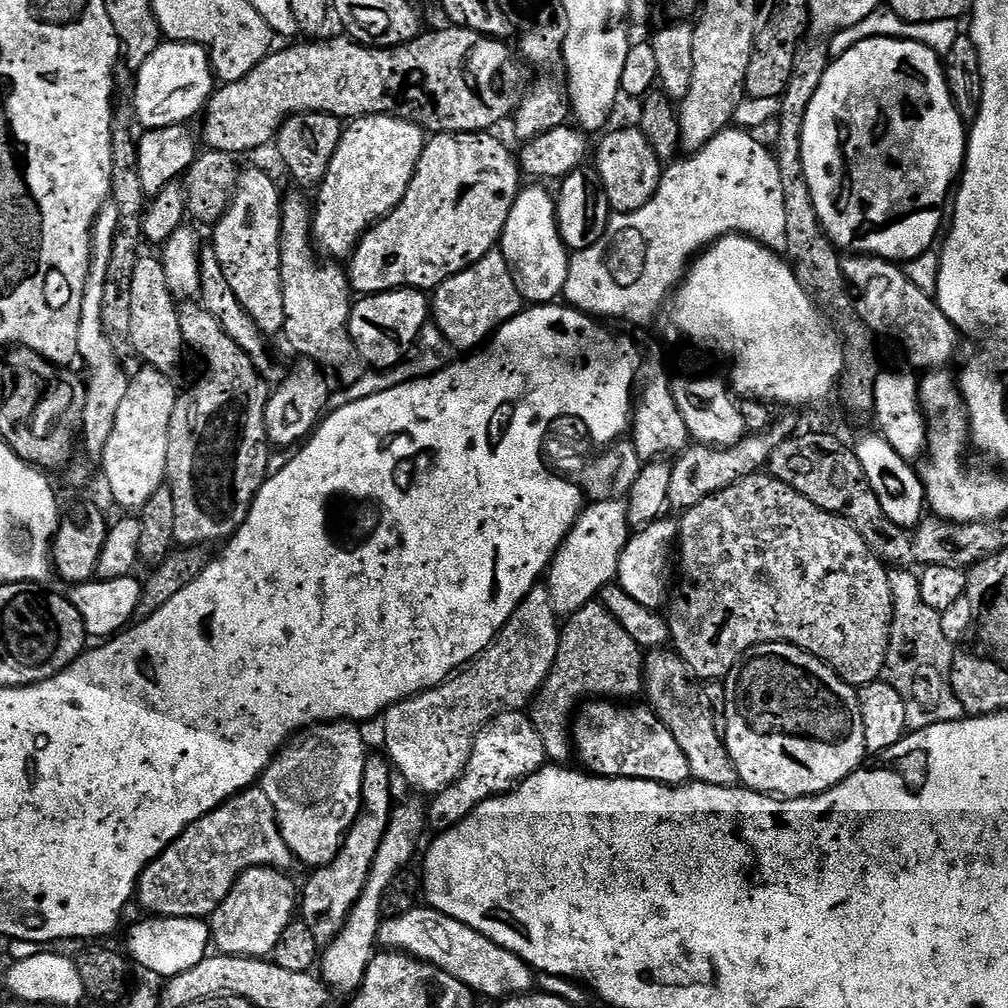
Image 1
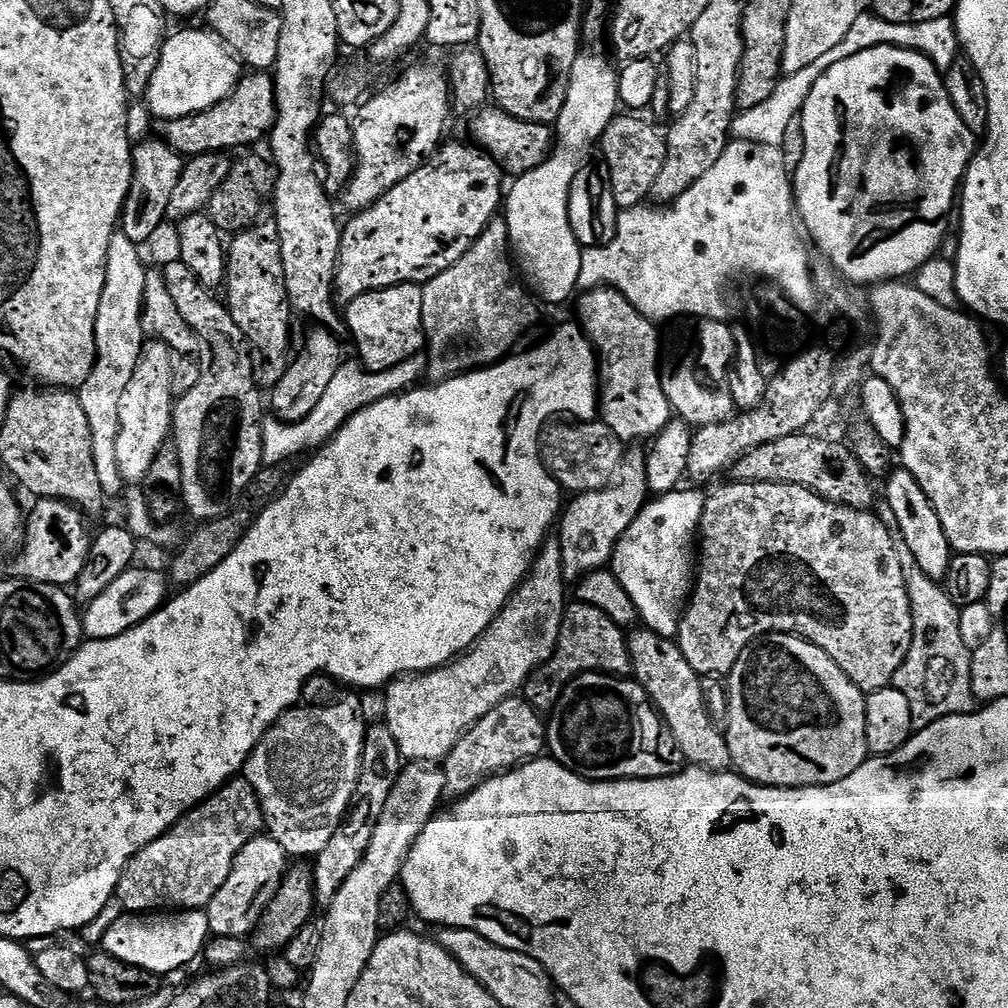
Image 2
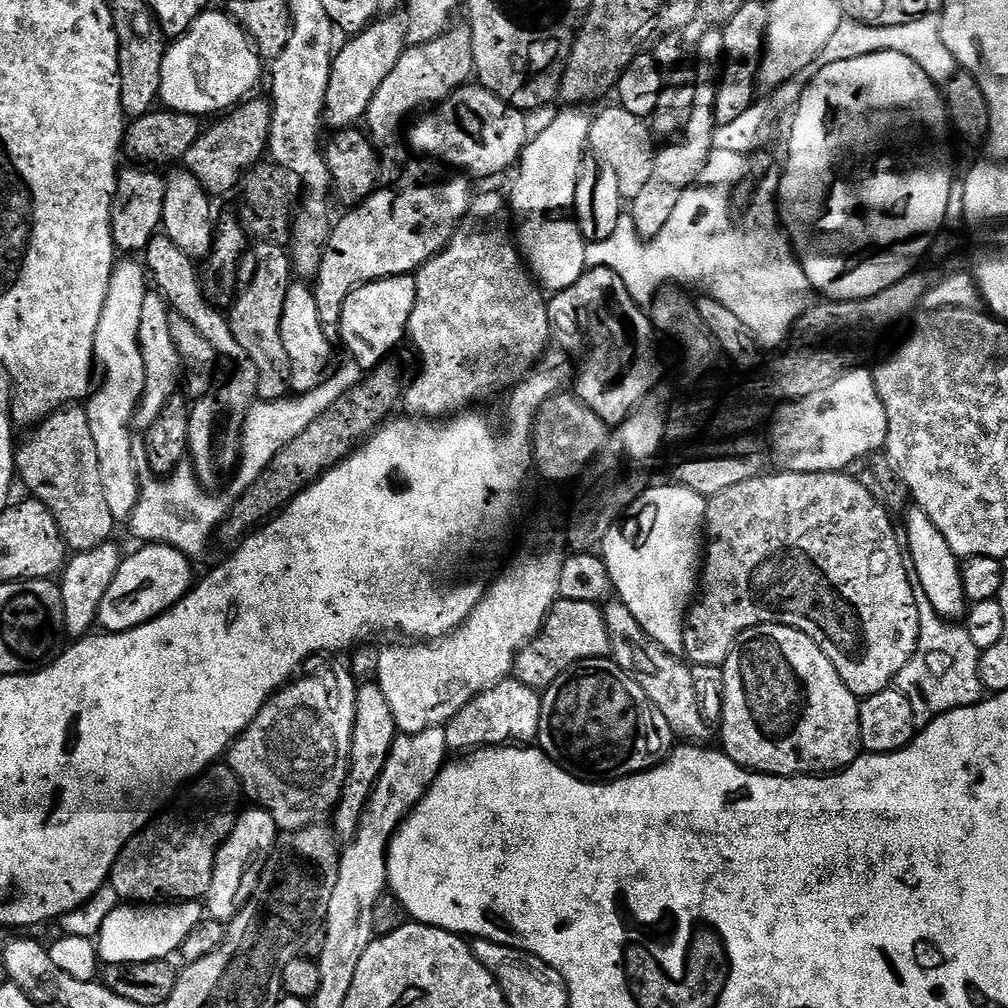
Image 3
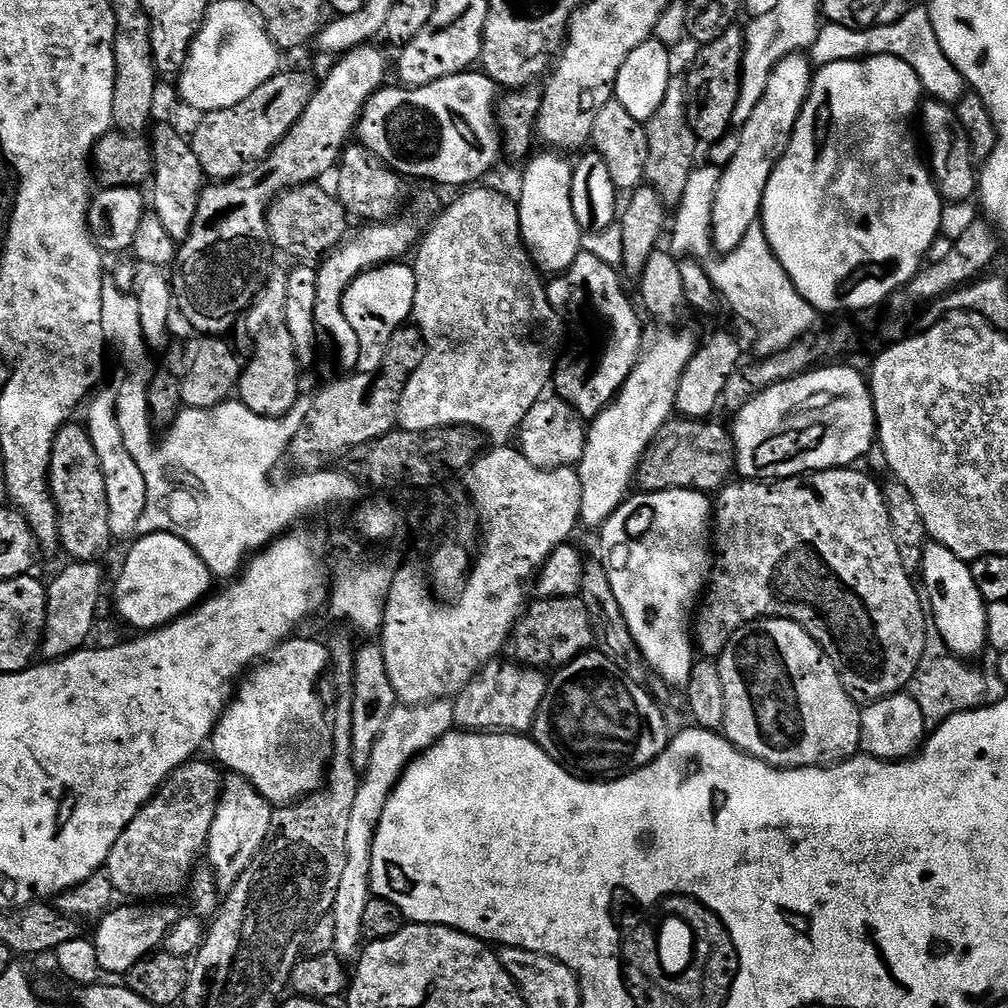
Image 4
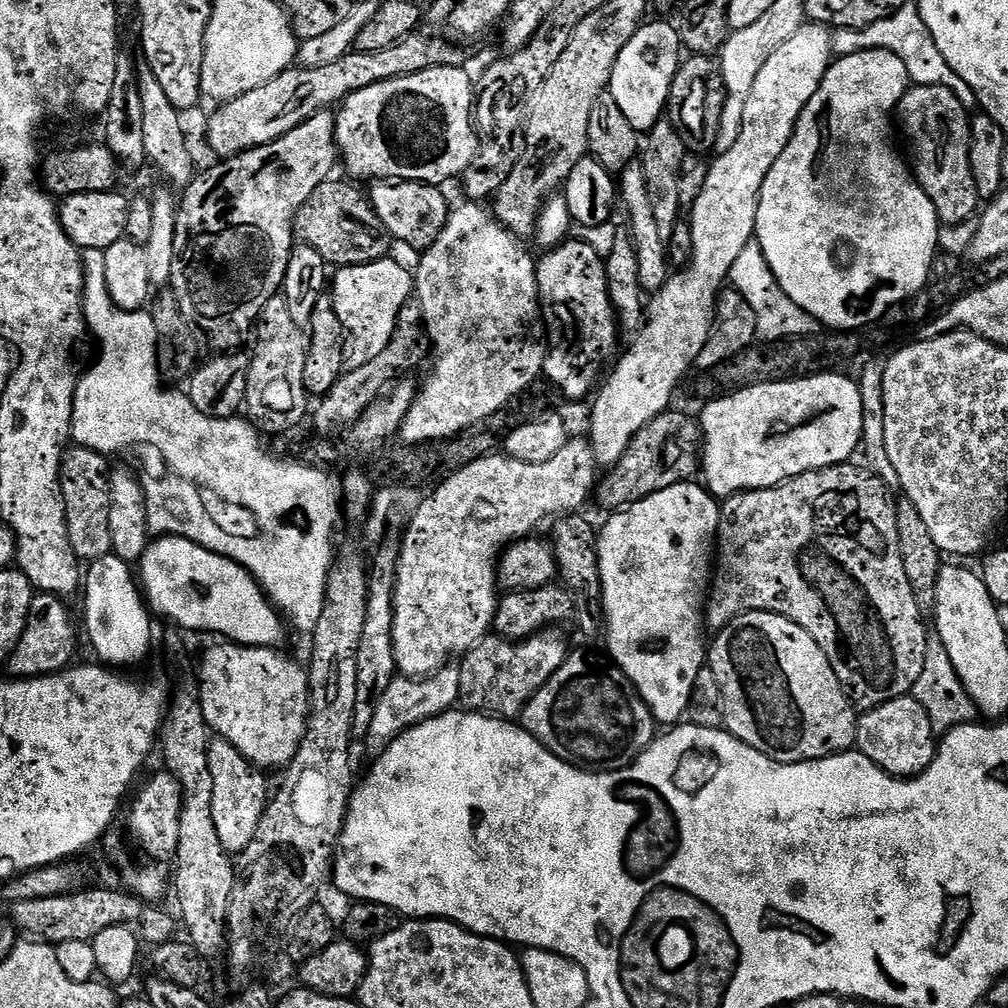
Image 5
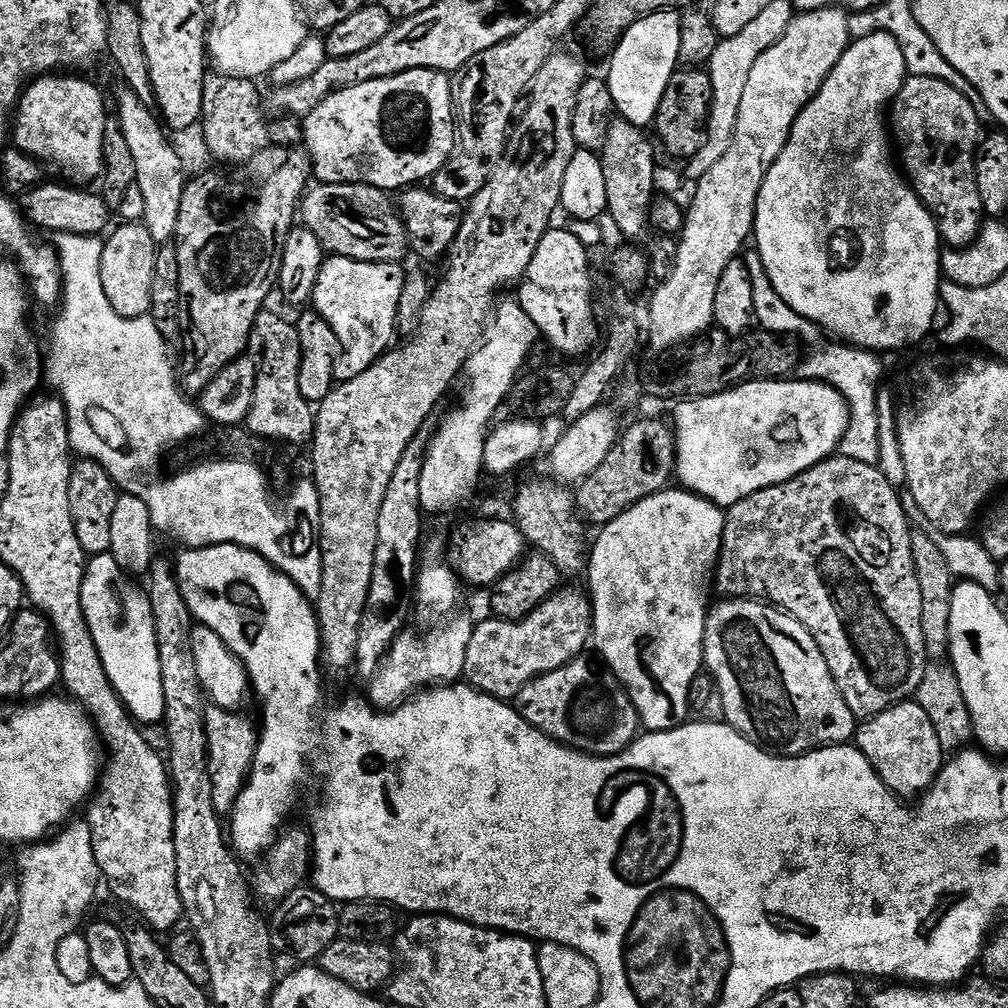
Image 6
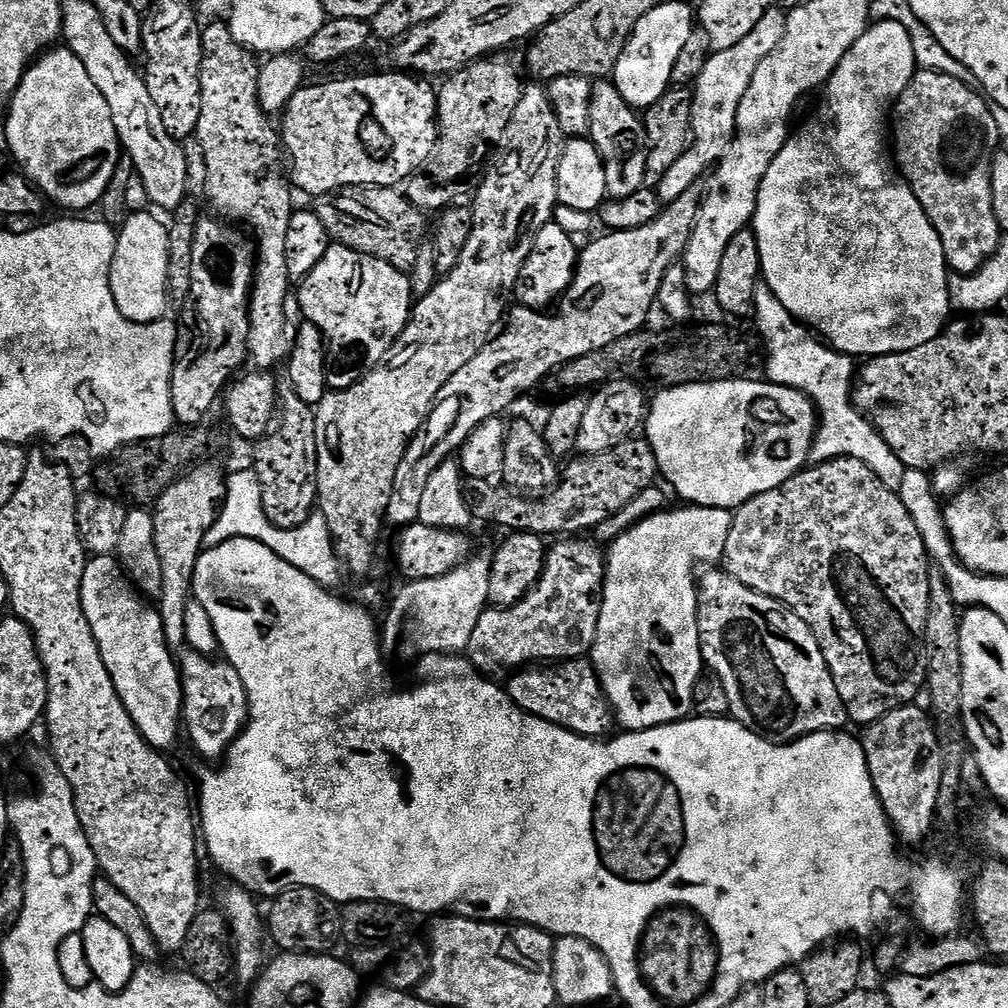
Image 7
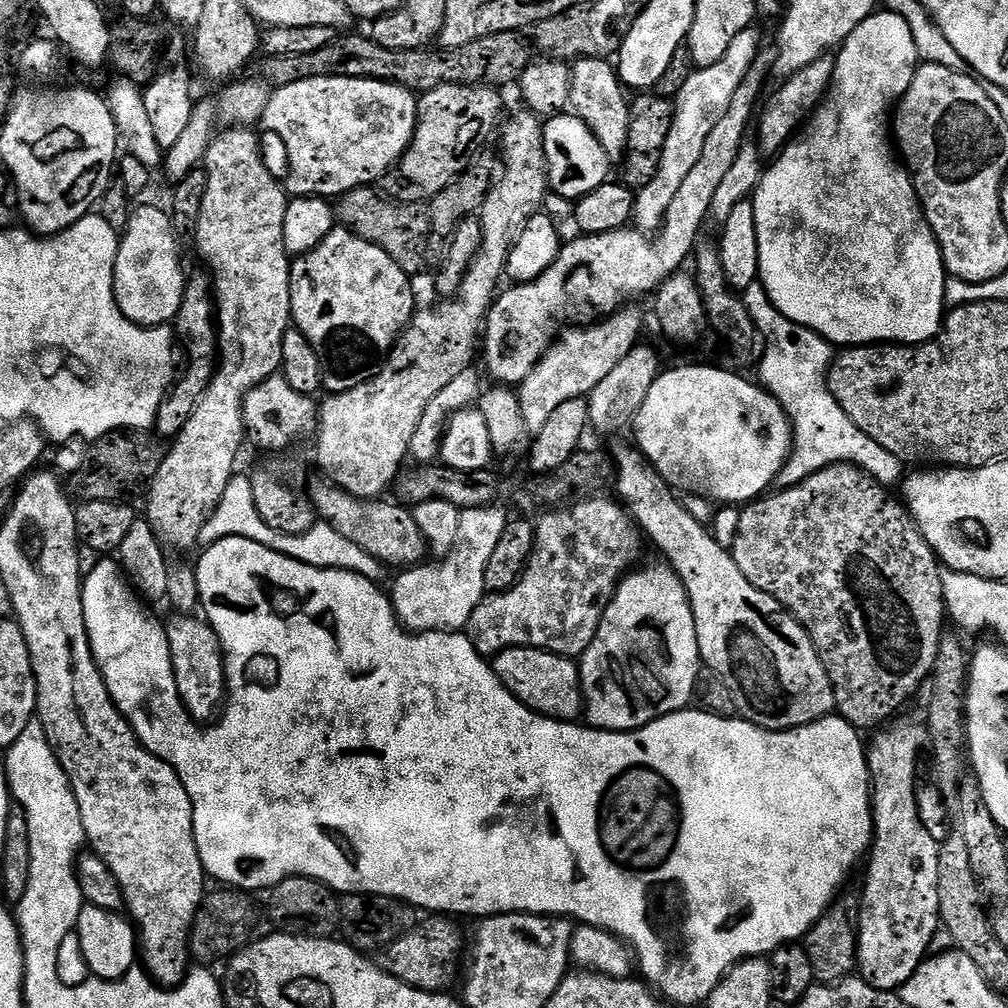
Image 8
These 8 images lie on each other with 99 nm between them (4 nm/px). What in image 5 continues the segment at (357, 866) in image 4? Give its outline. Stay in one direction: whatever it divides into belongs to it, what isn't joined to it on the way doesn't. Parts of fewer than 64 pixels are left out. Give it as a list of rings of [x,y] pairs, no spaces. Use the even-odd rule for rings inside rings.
[[[445,666],[437,670],[431,678],[409,678],[397,675],[390,682],[386,694],[382,694],[382,702],[378,702],[378,710],[374,710],[374,718],[368,727],[366,743],[375,750],[387,748],[391,740],[412,728],[444,712],[453,711],[460,699],[460,670],[456,666]]]

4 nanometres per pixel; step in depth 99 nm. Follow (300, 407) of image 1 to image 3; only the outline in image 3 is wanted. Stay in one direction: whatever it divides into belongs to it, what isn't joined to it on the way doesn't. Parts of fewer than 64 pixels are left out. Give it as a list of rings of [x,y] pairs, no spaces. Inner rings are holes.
[[[304,282],[289,284],[286,306],[282,306],[282,344],[288,355],[288,387],[293,393],[309,392],[325,379],[328,363],[332,360],[332,344],[328,336],[329,329],[324,327],[322,318],[318,318],[315,291]]]

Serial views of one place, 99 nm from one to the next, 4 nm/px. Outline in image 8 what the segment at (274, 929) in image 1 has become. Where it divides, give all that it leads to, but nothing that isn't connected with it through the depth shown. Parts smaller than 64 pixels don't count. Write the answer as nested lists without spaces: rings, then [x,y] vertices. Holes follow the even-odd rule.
[[[176,614],[173,617],[166,624],[166,643],[170,646],[170,663],[176,675],[178,694],[182,698],[184,709],[193,720],[211,721],[221,711],[226,700],[224,648],[207,619],[195,620],[197,617],[192,614]]]

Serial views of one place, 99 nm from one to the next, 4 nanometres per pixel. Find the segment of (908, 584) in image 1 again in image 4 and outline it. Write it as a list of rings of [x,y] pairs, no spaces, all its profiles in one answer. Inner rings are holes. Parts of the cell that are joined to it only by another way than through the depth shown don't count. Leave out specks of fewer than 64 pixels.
[[[929,623],[926,630],[926,650],[922,654],[922,662],[918,662],[918,670],[914,670],[910,685],[911,696],[922,709],[925,729],[938,729],[942,722],[954,718],[954,714],[973,712],[989,703],[987,678],[968,664],[971,663],[967,659],[956,656],[946,646],[938,626]]]

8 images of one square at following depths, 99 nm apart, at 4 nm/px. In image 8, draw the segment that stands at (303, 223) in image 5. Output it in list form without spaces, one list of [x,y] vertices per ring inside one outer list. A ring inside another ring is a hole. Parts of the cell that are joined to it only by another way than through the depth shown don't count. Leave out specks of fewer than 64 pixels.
[[[365,186],[355,188],[353,192],[346,192],[339,197],[338,220],[343,227],[355,232],[357,236],[366,238],[366,242],[386,250],[386,254],[390,254],[390,258],[398,262],[398,266],[409,278],[416,278],[416,275],[427,266],[430,258],[428,241],[432,235],[432,224],[429,213],[421,205],[397,204],[381,195],[375,187]]]

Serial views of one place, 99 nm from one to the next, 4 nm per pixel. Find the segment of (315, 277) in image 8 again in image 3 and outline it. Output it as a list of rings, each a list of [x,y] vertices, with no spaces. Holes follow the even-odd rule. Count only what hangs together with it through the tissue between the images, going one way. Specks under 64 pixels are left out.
[[[387,276],[384,280],[375,280],[355,288],[342,306],[342,318],[338,333],[344,339],[346,347],[352,351],[351,359],[361,369],[371,370],[383,363],[386,358],[408,336],[410,314],[416,301],[416,277]]]

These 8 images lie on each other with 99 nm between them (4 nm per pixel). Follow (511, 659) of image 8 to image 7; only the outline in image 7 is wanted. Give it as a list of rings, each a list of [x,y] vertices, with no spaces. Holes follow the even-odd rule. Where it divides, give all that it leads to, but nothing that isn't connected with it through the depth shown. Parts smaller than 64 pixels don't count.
[[[591,659],[566,660],[551,666],[528,666],[513,671],[507,680],[509,698],[531,716],[542,718],[554,726],[562,726],[579,736],[604,738],[613,731],[612,707],[602,690]]]

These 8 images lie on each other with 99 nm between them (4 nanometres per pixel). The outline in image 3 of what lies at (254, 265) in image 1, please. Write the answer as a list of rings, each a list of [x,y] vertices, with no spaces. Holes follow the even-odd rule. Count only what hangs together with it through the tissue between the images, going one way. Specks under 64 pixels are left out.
[[[260,242],[256,248],[256,273],[248,285],[239,289],[231,305],[230,323],[232,333],[239,339],[243,351],[256,371],[256,392],[261,401],[281,399],[289,391],[288,355],[282,344],[282,306],[286,306],[286,290],[293,283],[292,258],[283,243]]]

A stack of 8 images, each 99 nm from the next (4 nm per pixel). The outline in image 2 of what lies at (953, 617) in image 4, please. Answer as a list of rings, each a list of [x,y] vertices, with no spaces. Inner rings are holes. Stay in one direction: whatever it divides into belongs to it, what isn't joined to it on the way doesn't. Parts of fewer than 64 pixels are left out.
[[[896,470],[888,476],[884,488],[884,496],[888,499],[888,508],[900,527],[899,539],[906,546],[910,546],[910,554],[914,554],[918,566],[922,566],[922,574],[929,576],[931,580],[943,581],[948,574],[948,567],[954,555],[954,549],[948,543],[946,530],[942,530],[942,522],[938,522],[938,514],[926,498],[922,486],[910,473]]]

